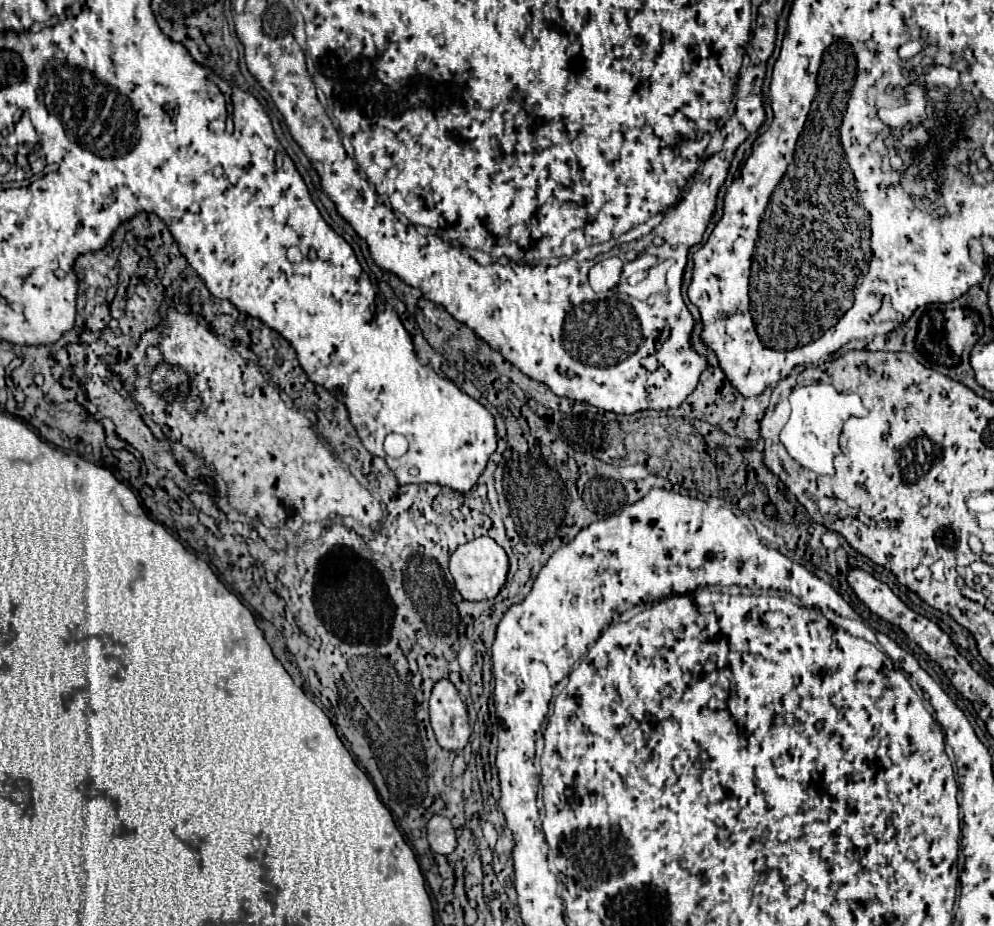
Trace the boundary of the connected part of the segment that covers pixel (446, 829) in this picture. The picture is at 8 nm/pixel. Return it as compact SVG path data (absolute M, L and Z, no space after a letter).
M432 816L428 822L428 842L430 848L438 854L450 854L456 848L454 826L444 816Z

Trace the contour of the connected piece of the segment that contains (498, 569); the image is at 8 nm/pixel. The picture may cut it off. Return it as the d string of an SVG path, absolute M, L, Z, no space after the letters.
M474 538L472 542L466 542L456 548L456 552L450 558L450 572L454 576L458 592L466 600L490 600L496 598L500 588L506 582L508 574L508 556L502 546L498 546L492 538Z

